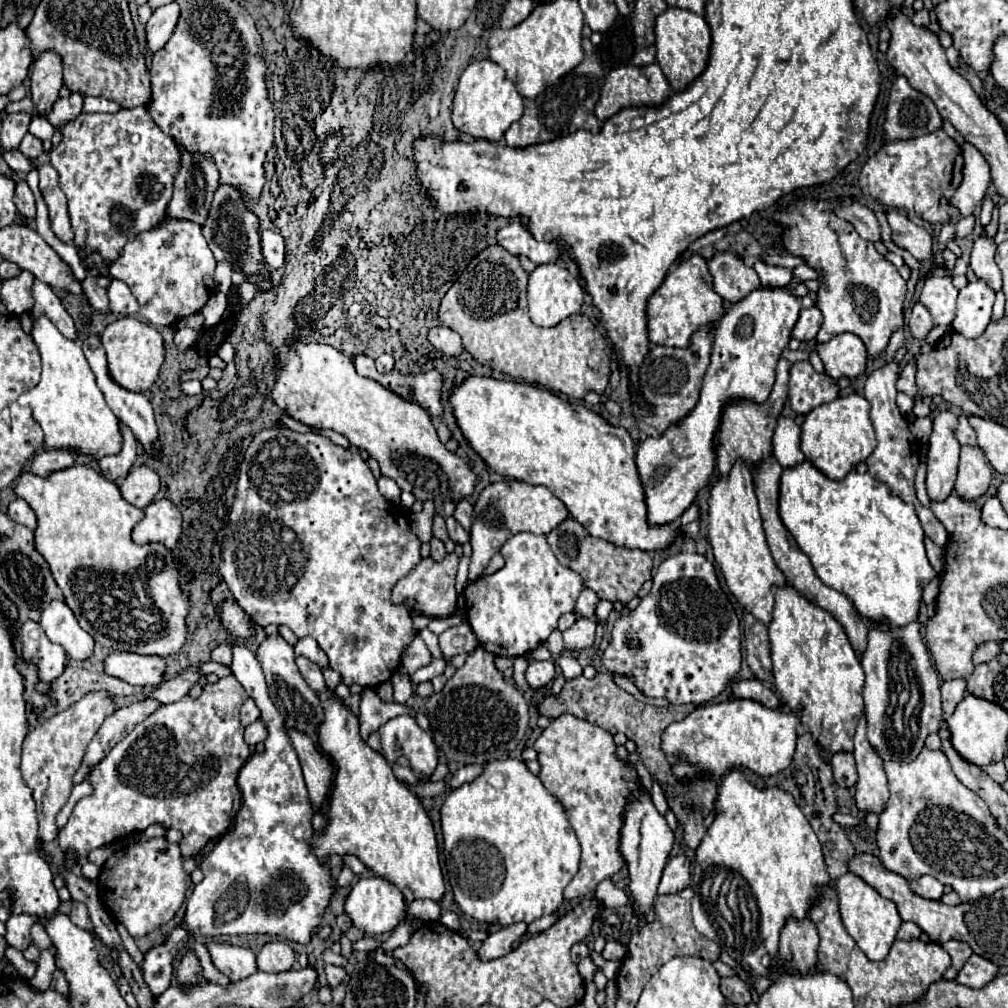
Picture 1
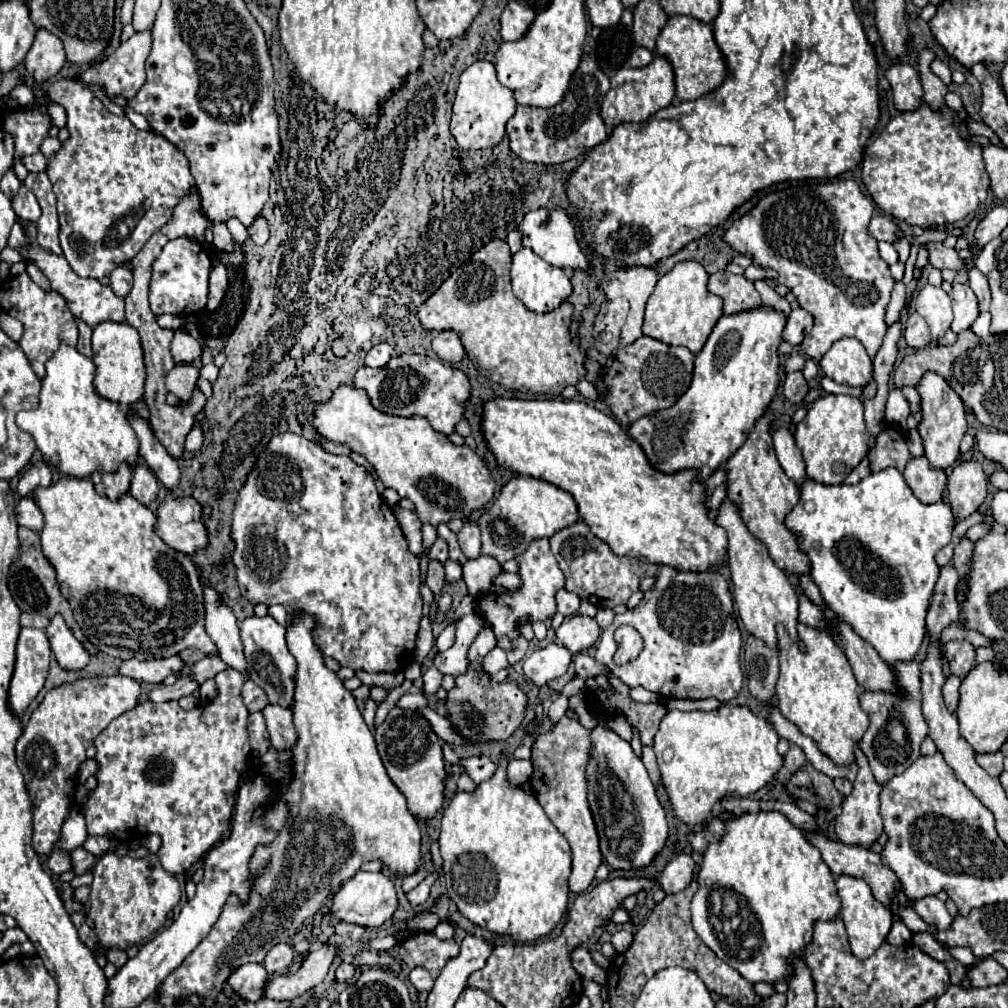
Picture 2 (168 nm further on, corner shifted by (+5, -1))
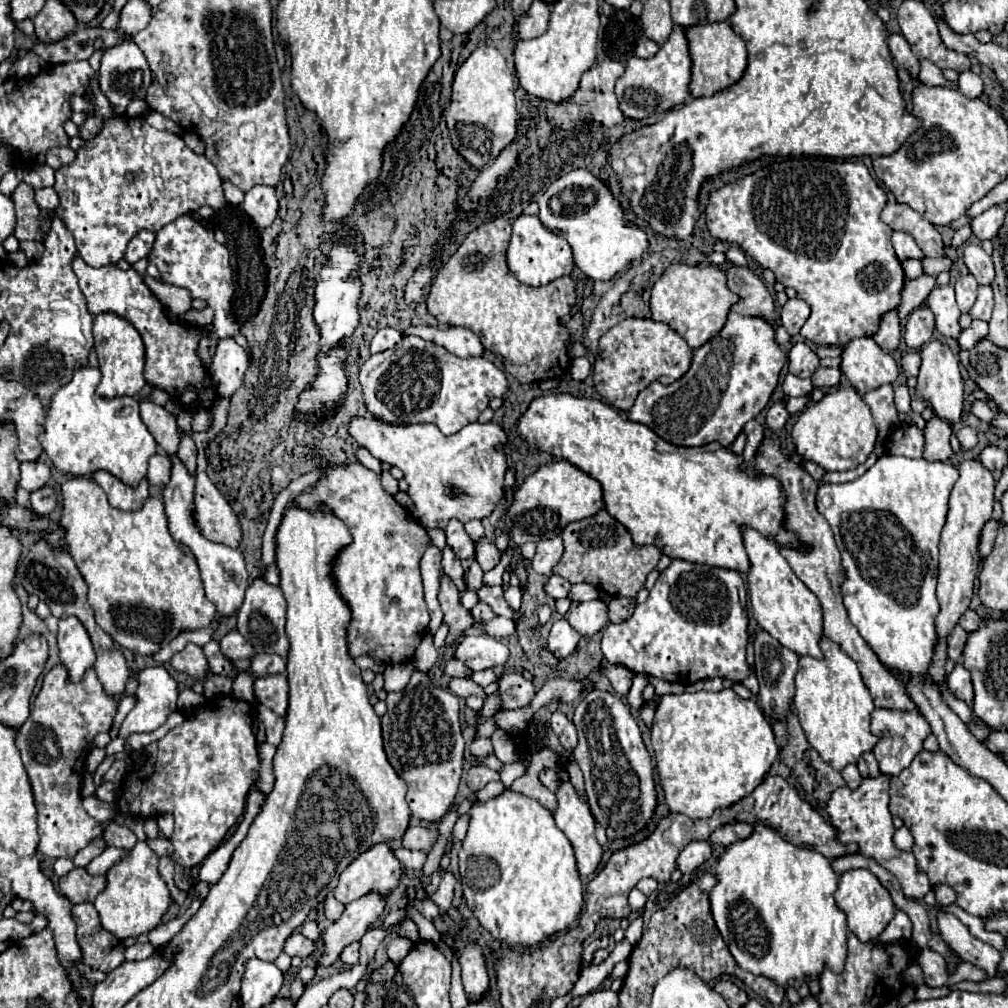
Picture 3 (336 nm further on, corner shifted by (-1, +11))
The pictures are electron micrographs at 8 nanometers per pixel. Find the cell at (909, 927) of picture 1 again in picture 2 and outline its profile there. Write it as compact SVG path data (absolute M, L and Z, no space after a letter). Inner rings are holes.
M894 922L886 936L886 942L892 946L906 946L910 944L910 940L912 940L912 932L902 922Z

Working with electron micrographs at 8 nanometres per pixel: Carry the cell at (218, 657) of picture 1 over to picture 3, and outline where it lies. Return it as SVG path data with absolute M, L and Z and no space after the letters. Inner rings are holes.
M88 476L70 478L60 486L62 516L58 526L64 530L64 546L74 558L76 568L88 584L88 604L96 612L98 626L126 650L150 656L186 630L200 630L214 622L216 606L206 600L196 558L188 546L174 540L168 530L164 502L156 496L144 500L140 510L124 512L110 506L106 492Z

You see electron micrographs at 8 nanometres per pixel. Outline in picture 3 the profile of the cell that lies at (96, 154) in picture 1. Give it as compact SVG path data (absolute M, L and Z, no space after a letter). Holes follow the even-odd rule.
M96 50L88 60L96 72L86 84L84 98L94 104L92 116L102 118L104 126L76 150L74 162L56 170L54 184L60 196L56 214L74 234L78 254L88 266L106 266L122 260L130 238L140 230L158 232L174 218L196 212L206 204L214 212L226 208L222 180L204 154L192 152L180 136L156 130L142 118L114 114L114 106L98 90L102 52Z

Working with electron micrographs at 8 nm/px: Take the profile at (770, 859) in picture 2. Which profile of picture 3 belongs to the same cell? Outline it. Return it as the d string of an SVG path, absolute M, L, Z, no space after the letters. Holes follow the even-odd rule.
M762 822L752 824L752 834L738 840L720 854L716 866L716 886L710 890L712 918L730 948L734 960L742 970L768 976L784 988L798 988L808 976L820 976L824 964L840 972L846 962L846 914L838 908L834 892L838 888L838 874L832 862L812 848L786 842L774 828Z

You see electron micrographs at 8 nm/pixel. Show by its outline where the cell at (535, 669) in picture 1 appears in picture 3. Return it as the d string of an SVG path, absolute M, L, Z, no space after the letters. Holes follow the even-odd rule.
M558 620L548 636L548 650L556 656L556 658L566 658L568 654L572 654L578 646L578 632L574 628L570 628L570 624L566 620Z

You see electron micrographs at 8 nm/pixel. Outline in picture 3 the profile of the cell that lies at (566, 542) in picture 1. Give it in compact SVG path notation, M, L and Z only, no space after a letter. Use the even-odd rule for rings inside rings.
M606 510L578 522L570 522L562 530L564 556L554 568L554 574L570 580L572 584L586 582L596 586L606 596L634 598L644 588L646 576L656 568L662 552L656 546L636 546L628 530L616 522Z

